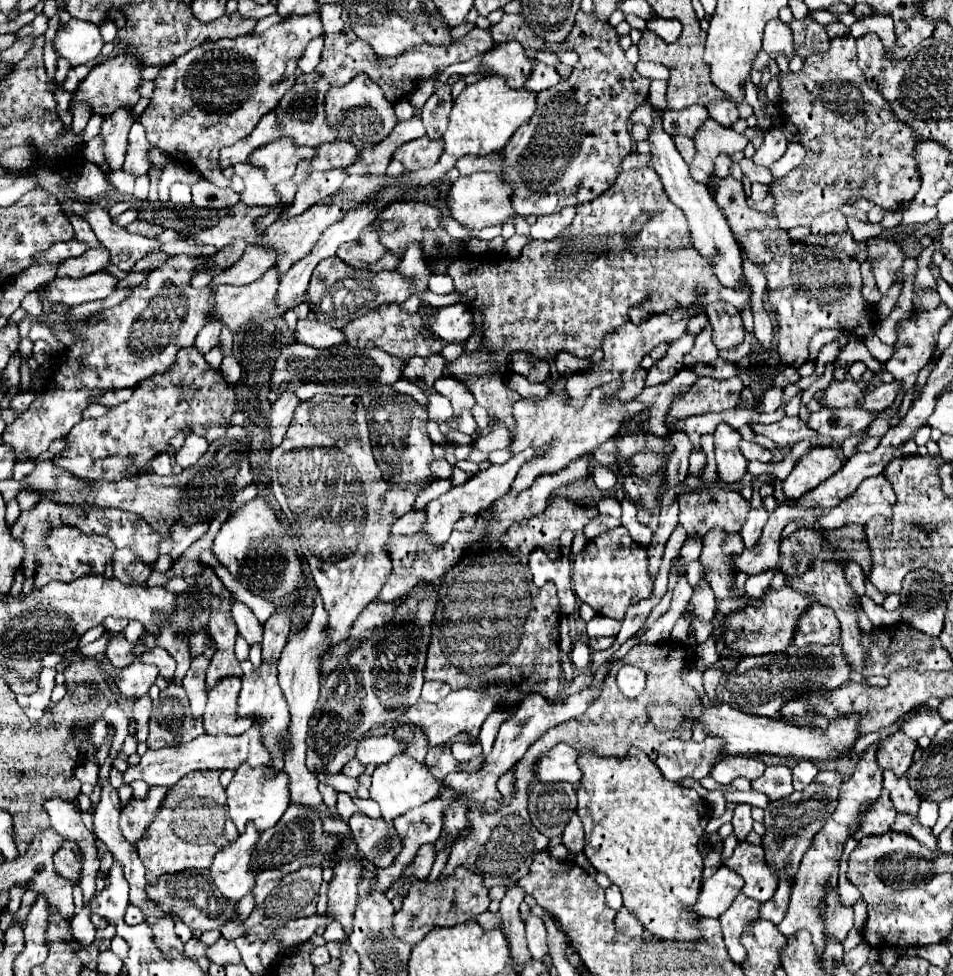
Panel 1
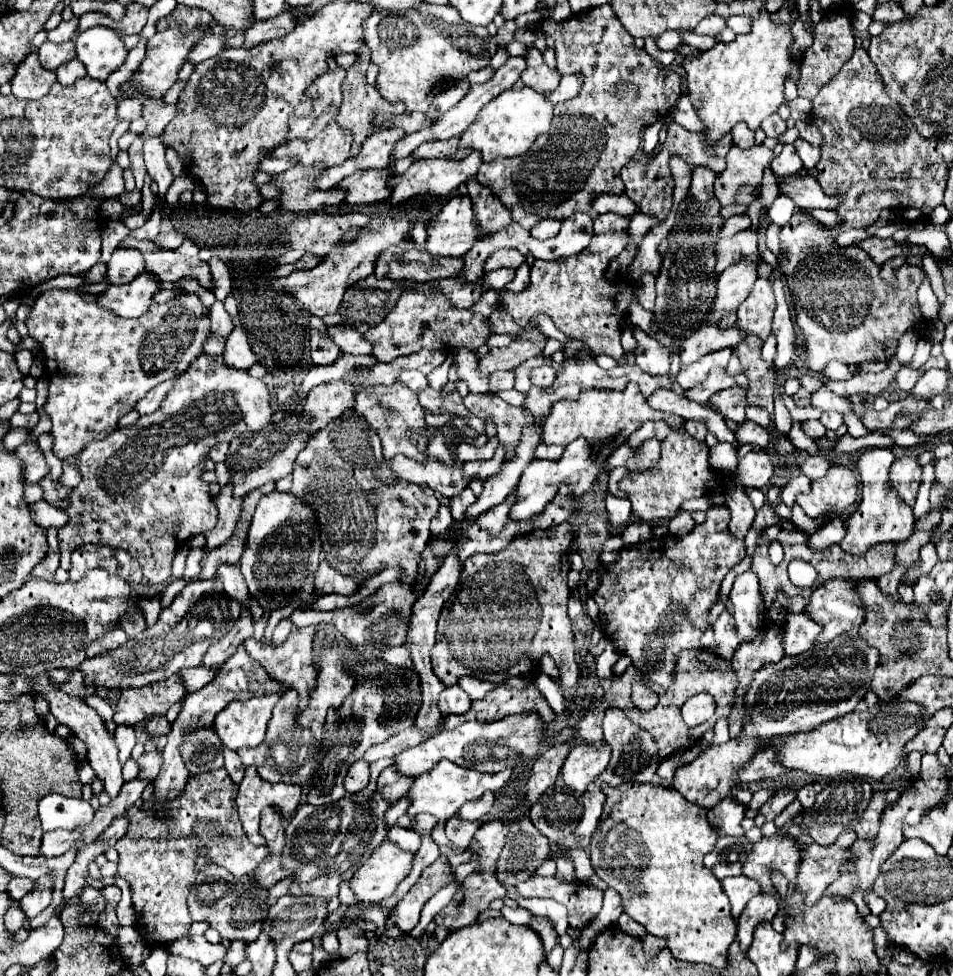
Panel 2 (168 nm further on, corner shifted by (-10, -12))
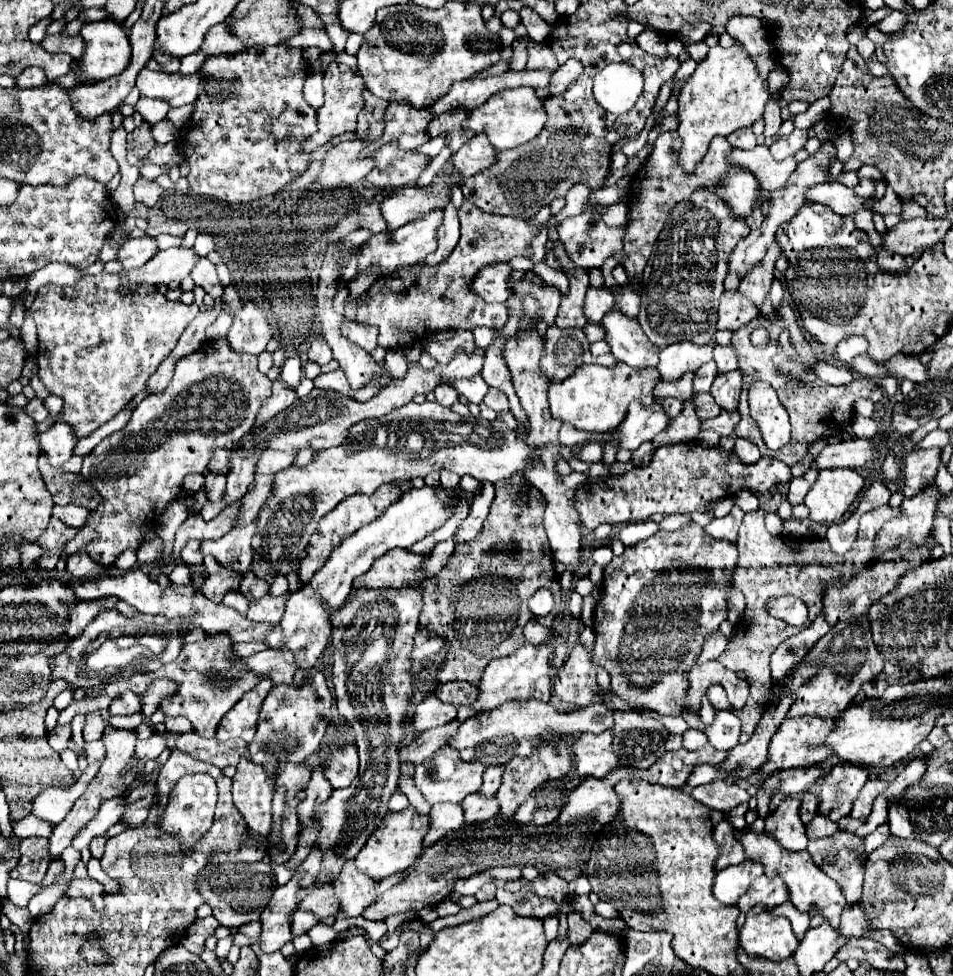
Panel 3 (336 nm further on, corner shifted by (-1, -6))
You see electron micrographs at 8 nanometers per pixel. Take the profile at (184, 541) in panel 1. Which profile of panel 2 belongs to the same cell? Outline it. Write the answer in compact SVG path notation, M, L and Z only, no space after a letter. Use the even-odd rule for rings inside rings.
M228 483L226 487L222 487L222 491L214 497L214 503L220 511L218 515L218 525L214 529L210 529L206 535L206 551L222 545L234 531L236 521L240 519L240 511L242 511L242 497L234 497L232 495L234 485Z

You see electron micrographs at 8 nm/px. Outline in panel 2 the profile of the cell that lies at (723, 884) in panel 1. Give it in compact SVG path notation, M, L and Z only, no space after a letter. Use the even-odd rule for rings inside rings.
M740 875L740 877L726 877L726 879L724 879L724 893L726 893L728 899L730 899L732 915L734 915L734 917L738 917L738 915L742 913L742 909L746 907L746 903L748 903L752 897L760 895L760 891L762 891L760 883L756 883L756 881L750 879L750 877Z

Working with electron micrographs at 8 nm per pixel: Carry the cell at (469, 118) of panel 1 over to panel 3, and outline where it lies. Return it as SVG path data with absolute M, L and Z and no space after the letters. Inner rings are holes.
M517 87L517 89L505 89L505 91L493 93L481 107L469 113L467 121L475 133L485 133L493 143L493 147L501 151L501 149L519 147L531 141L533 137L537 137L547 121L547 115L531 87Z

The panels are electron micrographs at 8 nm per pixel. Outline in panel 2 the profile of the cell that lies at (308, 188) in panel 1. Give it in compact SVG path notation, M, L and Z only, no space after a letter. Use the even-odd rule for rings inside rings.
M390 167L354 171L340 183L340 187L348 191L346 203L366 205L366 203L386 201L390 197L390 185L388 185L390 177L394 177L394 169Z

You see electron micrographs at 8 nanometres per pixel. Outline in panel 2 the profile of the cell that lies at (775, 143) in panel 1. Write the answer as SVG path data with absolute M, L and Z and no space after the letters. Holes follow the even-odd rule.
M784 145L782 153L772 161L772 171L774 175L778 177L784 177L784 175L792 175L796 171L802 169L802 161L794 149L794 145Z

